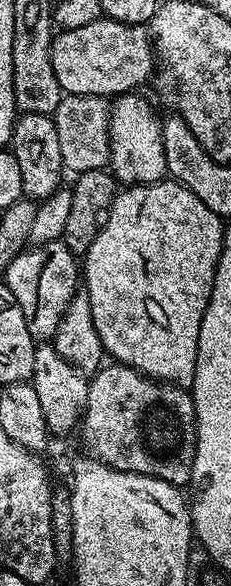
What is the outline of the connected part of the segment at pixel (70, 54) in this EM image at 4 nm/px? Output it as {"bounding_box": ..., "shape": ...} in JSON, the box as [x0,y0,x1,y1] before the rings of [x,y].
{"bounding_box":[51,17,155,100],"shape":[[[102,17],[95,20],[95,24],[86,24],[84,28],[71,28],[70,30],[62,30],[53,39],[53,47],[51,48],[51,64],[55,68],[55,80],[59,80],[62,91],[65,94],[82,94],[83,96],[95,96],[112,100],[119,94],[132,94],[142,89],[144,82],[148,83],[155,73],[155,59],[153,57],[153,40],[149,36],[149,31],[145,26],[128,26],[122,22],[116,22],[113,18]]]}

